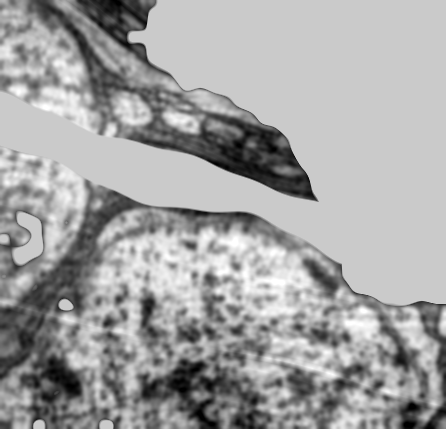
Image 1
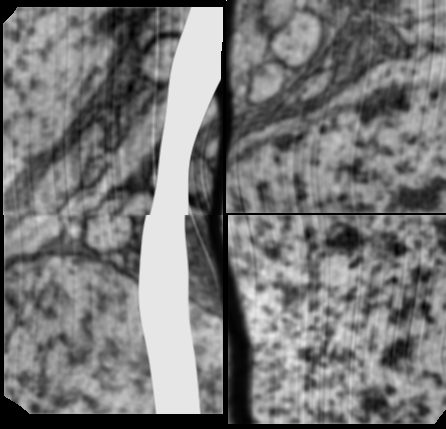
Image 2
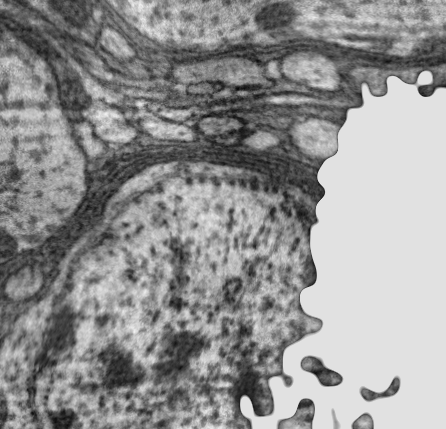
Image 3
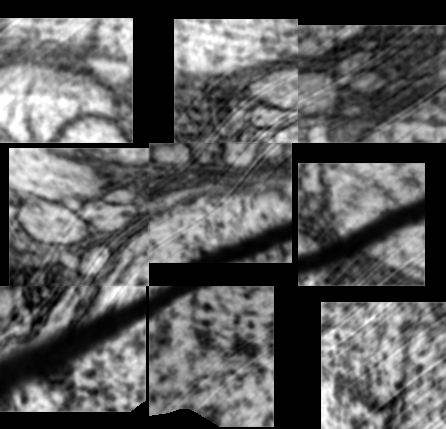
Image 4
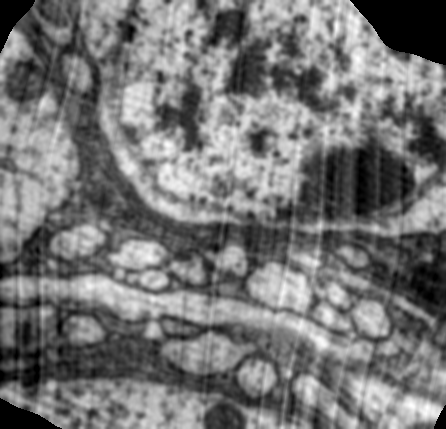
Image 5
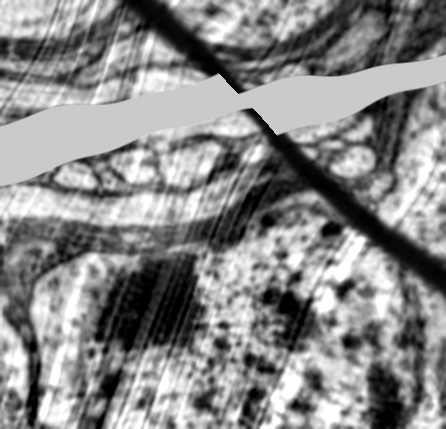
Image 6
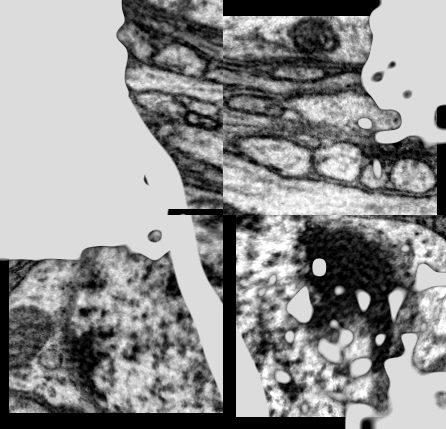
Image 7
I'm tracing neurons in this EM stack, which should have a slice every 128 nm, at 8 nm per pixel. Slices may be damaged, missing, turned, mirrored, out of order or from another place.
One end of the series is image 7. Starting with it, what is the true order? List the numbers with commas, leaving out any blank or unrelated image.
7, 6, 5, 3, 1, 2, 4

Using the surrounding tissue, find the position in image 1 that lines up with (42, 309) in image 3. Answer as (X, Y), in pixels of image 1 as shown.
(35, 355)

